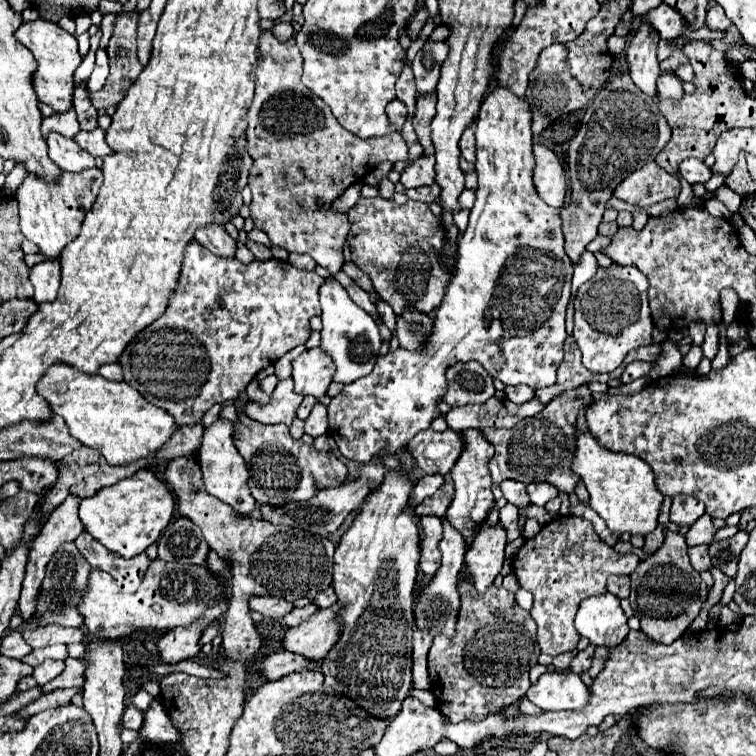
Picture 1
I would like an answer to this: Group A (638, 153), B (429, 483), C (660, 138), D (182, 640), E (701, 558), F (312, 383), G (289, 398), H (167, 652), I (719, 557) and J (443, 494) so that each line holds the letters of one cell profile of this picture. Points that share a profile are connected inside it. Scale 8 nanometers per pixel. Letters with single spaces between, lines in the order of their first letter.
A C
B
D H
E
F
G
I
J

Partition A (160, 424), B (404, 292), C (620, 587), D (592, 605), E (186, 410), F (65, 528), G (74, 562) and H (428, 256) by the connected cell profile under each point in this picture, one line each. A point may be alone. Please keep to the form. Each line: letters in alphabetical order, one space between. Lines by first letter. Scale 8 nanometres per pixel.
A
B H
C
D
E
F
G

